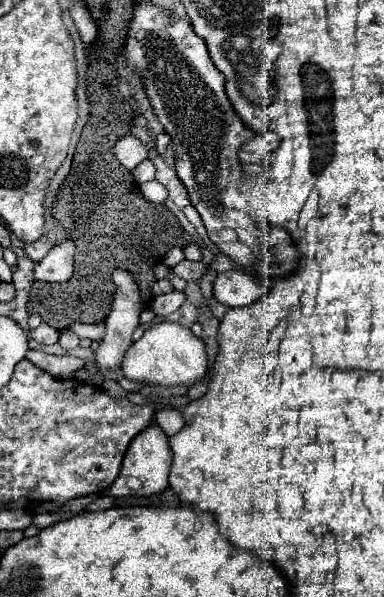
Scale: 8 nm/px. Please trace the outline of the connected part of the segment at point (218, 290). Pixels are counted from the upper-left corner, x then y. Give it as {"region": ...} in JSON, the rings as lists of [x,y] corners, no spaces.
{"region":[[[245,271],[219,273],[213,283],[213,297],[227,307],[251,305],[253,301],[261,299],[267,291],[269,291],[267,279],[261,277],[259,281],[259,277],[255,279]]]}

